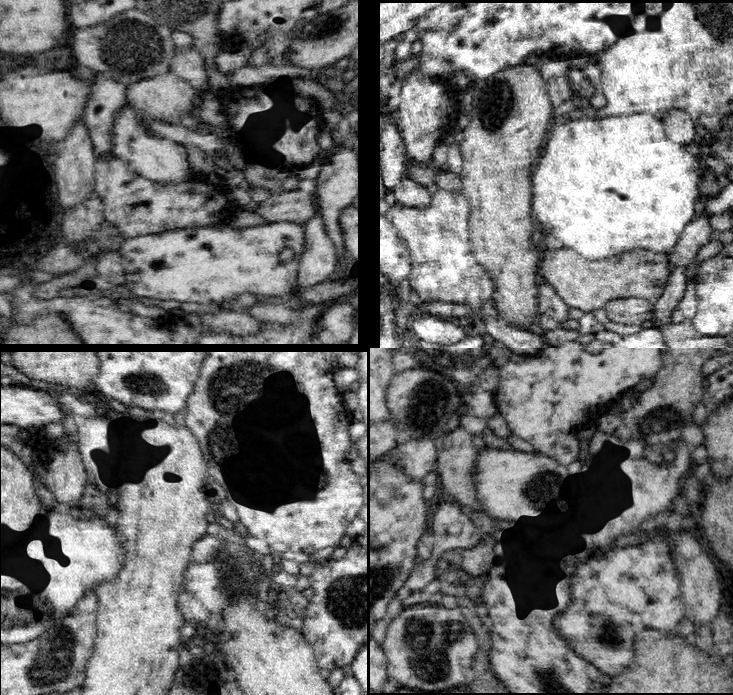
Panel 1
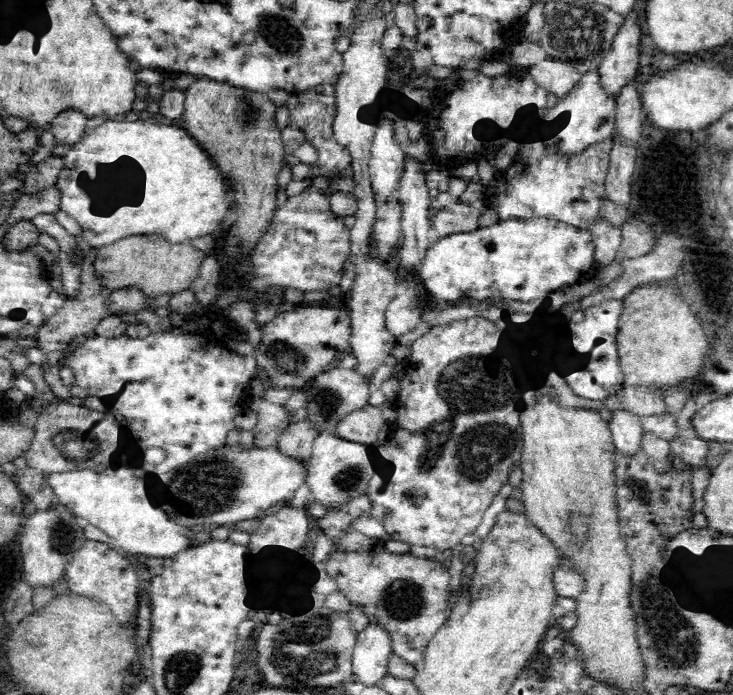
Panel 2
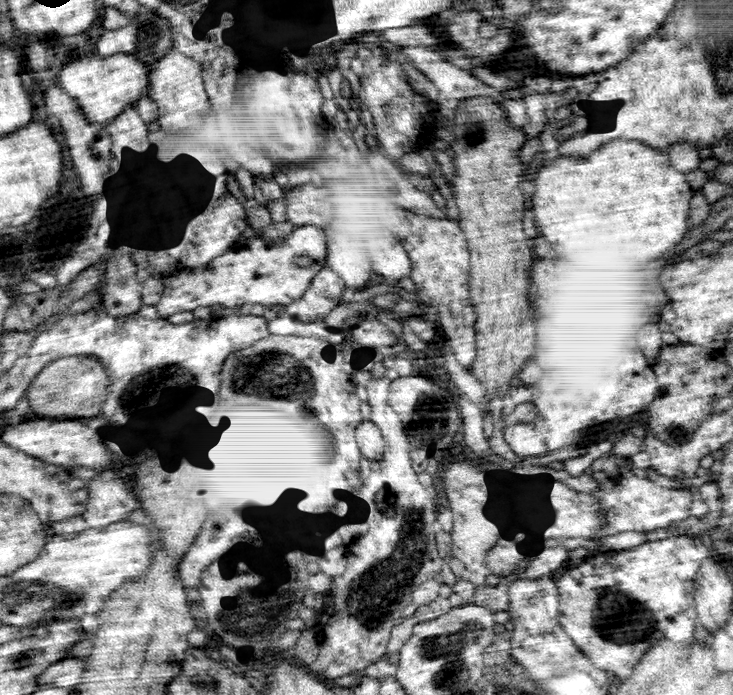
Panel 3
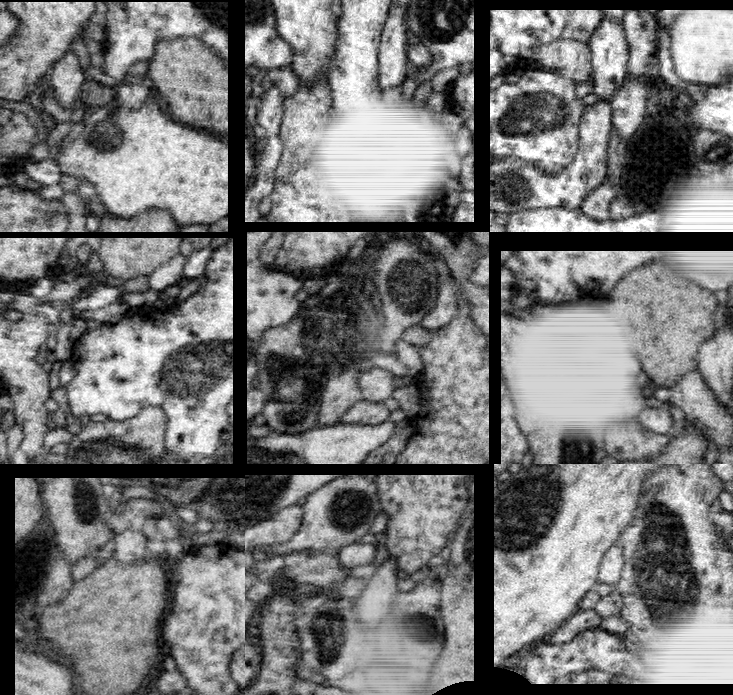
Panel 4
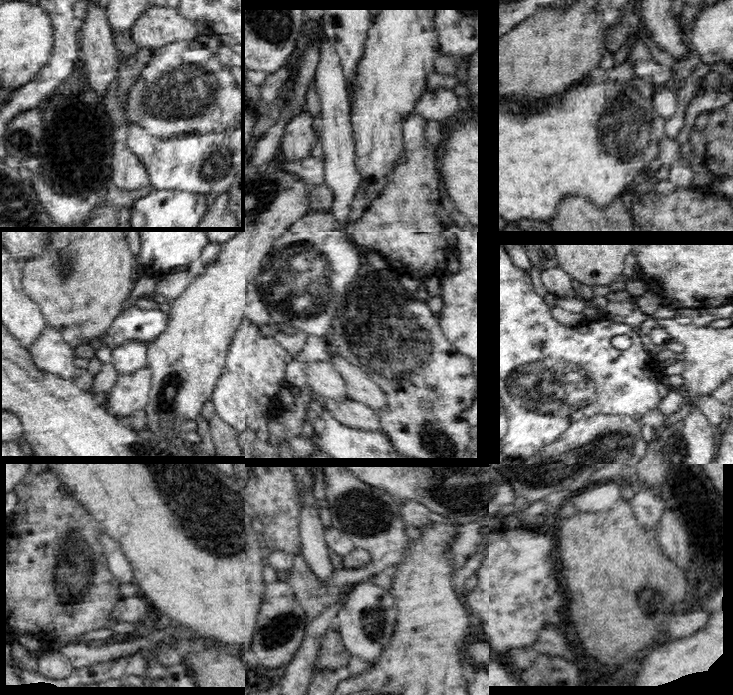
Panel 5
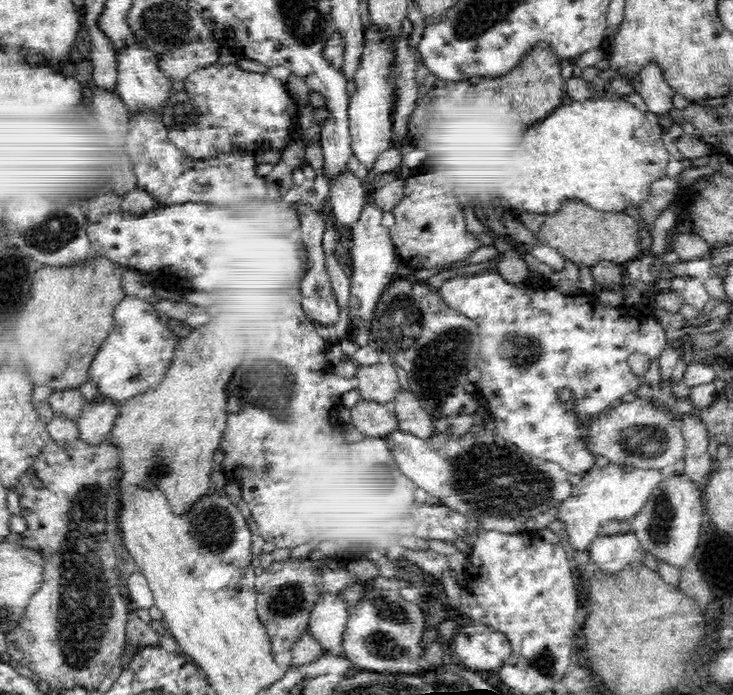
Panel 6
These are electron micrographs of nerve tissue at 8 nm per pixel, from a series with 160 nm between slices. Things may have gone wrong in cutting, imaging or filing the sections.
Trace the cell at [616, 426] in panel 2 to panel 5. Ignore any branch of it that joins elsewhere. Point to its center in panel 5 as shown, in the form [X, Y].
[131, 356]

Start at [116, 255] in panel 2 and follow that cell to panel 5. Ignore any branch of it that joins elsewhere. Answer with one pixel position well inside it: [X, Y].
[595, 253]

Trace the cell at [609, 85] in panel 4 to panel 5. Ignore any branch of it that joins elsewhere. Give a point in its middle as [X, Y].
[129, 1]

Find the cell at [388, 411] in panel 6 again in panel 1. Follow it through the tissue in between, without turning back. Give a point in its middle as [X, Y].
[377, 439]

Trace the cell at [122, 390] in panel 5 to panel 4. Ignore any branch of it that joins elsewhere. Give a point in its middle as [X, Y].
[625, 439]

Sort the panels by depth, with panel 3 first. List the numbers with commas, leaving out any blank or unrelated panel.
3, 1, 2, 6, 4, 5

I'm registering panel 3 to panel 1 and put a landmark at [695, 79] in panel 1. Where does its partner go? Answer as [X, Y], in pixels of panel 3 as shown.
[698, 101]

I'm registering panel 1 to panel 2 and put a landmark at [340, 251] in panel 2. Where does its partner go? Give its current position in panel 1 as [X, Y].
[408, 246]

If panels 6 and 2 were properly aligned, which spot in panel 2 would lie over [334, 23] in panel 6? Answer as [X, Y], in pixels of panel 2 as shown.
[420, 26]

